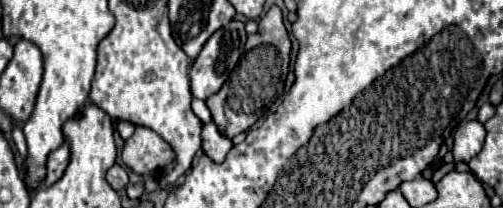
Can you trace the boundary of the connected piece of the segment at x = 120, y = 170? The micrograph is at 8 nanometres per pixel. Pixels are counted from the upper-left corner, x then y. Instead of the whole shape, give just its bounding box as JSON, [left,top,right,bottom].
[107,164,127,190]

